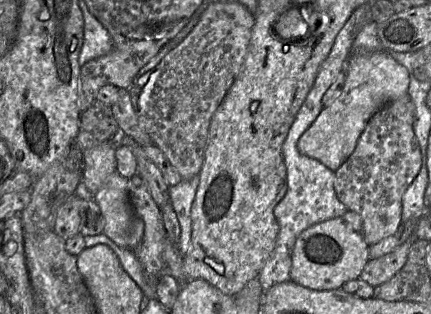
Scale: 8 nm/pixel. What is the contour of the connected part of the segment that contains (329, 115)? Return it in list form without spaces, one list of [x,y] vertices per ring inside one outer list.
[[[386,50],[351,53],[344,74],[342,94],[330,106],[322,109],[297,145],[301,154],[318,160],[333,172],[353,154],[371,117],[387,103],[408,94],[410,82],[406,68]]]

